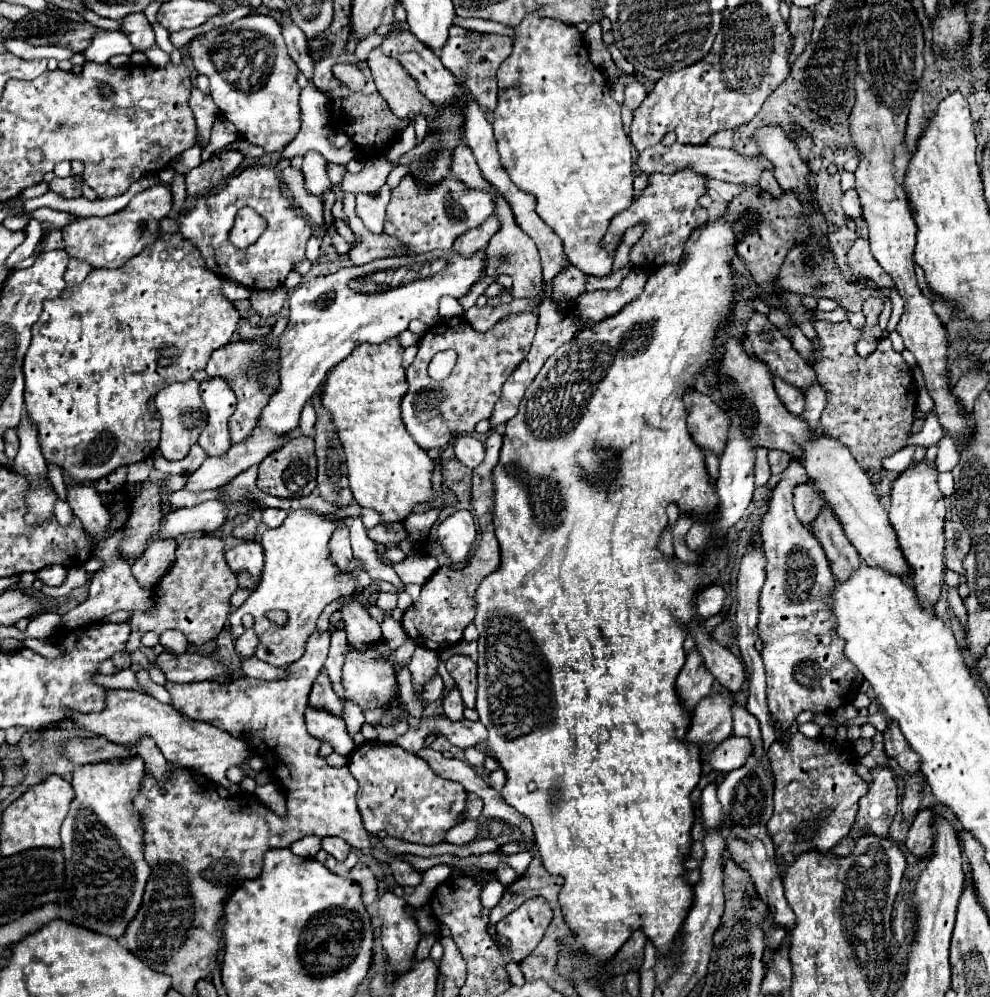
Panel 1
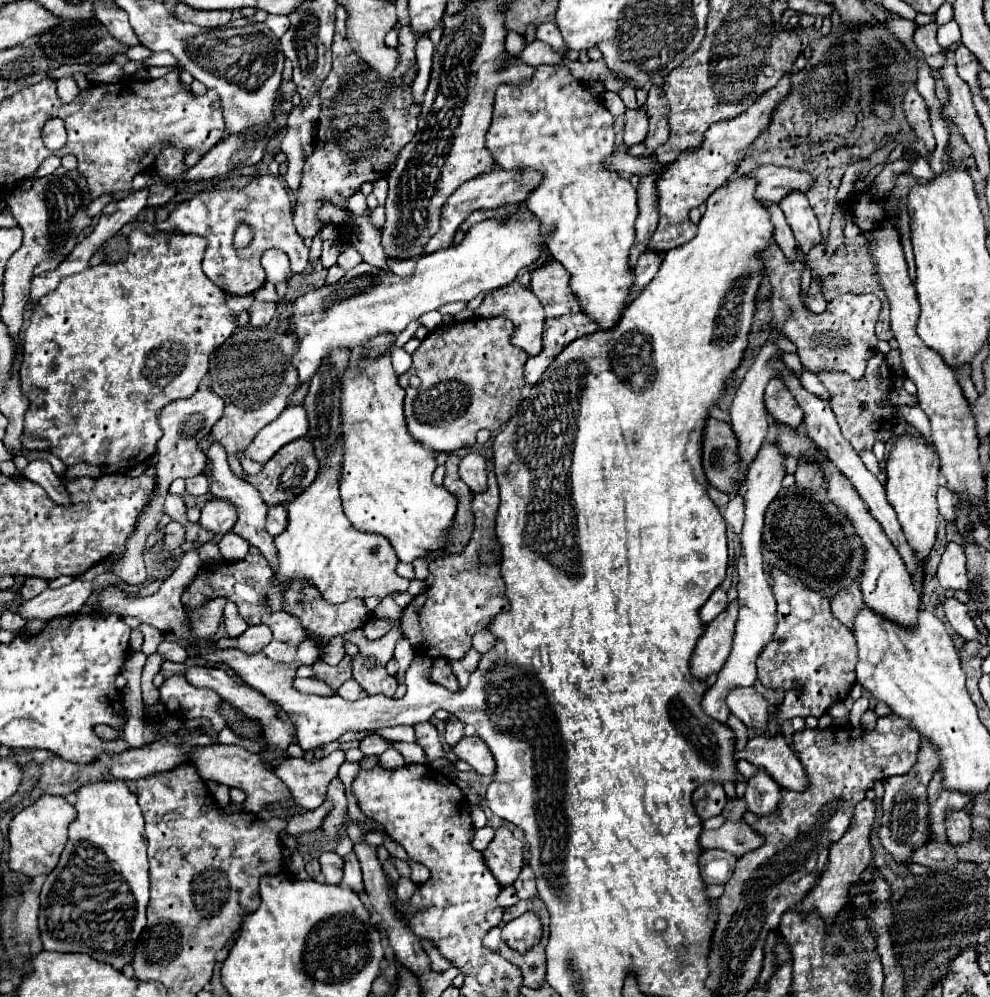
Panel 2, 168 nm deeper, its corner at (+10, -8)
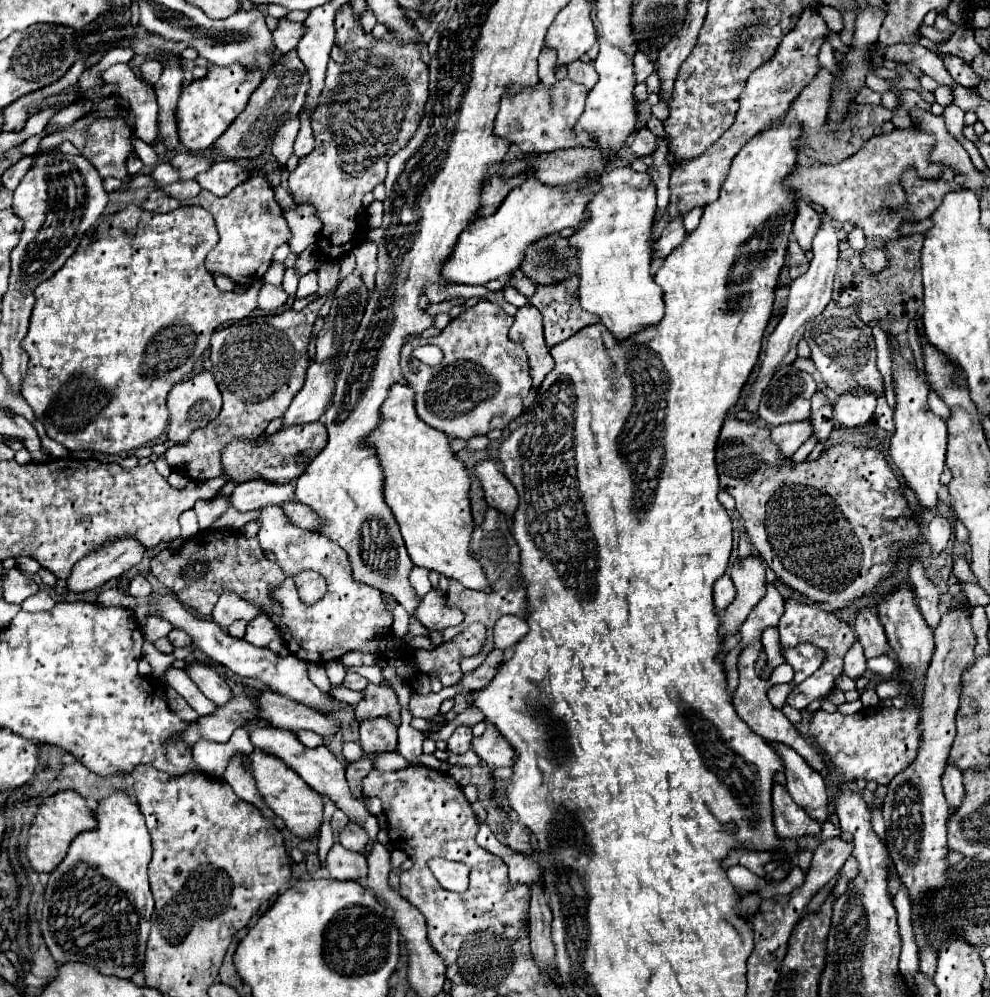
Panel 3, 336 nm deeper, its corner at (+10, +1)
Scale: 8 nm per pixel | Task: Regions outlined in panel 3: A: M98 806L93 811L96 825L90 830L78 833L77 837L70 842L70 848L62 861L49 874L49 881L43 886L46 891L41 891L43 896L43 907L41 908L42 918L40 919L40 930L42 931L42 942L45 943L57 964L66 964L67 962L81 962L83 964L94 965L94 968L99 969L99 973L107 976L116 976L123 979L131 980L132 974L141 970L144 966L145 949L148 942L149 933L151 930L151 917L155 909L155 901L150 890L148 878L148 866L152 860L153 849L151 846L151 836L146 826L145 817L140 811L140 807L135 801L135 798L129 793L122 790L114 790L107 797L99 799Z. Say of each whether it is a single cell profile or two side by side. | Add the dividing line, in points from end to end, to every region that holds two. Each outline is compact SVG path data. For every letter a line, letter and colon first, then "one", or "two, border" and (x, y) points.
A: one

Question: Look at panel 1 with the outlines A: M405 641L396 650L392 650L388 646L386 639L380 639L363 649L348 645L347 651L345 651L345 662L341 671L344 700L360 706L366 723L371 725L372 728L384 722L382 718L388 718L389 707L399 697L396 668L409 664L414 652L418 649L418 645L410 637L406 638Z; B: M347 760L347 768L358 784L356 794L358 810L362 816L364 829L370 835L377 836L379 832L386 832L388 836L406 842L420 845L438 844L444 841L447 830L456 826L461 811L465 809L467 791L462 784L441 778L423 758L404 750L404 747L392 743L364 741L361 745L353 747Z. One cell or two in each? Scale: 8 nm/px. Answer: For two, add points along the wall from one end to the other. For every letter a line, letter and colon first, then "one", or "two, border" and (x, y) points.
A: one
B: one

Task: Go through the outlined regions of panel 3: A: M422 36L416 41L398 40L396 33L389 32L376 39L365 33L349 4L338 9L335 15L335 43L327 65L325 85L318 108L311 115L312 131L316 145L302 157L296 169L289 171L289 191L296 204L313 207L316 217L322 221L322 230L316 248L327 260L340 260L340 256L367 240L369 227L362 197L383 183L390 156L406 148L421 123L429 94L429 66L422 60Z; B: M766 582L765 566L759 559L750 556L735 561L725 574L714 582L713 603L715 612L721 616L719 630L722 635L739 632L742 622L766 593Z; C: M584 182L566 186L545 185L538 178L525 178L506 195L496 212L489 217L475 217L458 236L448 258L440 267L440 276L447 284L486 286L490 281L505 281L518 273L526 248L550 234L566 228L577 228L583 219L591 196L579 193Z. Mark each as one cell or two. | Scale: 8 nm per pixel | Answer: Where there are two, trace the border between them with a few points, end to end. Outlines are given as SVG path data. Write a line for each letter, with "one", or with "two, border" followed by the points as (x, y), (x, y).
A: one
B: two, border (728, 571), (735, 594), (721, 616)
C: one

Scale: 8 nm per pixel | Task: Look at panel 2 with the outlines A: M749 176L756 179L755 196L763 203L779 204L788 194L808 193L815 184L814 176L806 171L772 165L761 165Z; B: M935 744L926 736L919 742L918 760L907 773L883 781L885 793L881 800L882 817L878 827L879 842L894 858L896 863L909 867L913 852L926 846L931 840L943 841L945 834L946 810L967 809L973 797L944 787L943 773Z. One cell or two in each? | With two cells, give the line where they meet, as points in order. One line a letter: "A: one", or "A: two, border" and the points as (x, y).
A: one
B: two, border (939, 770), (929, 780), (926, 790), (931, 839)

